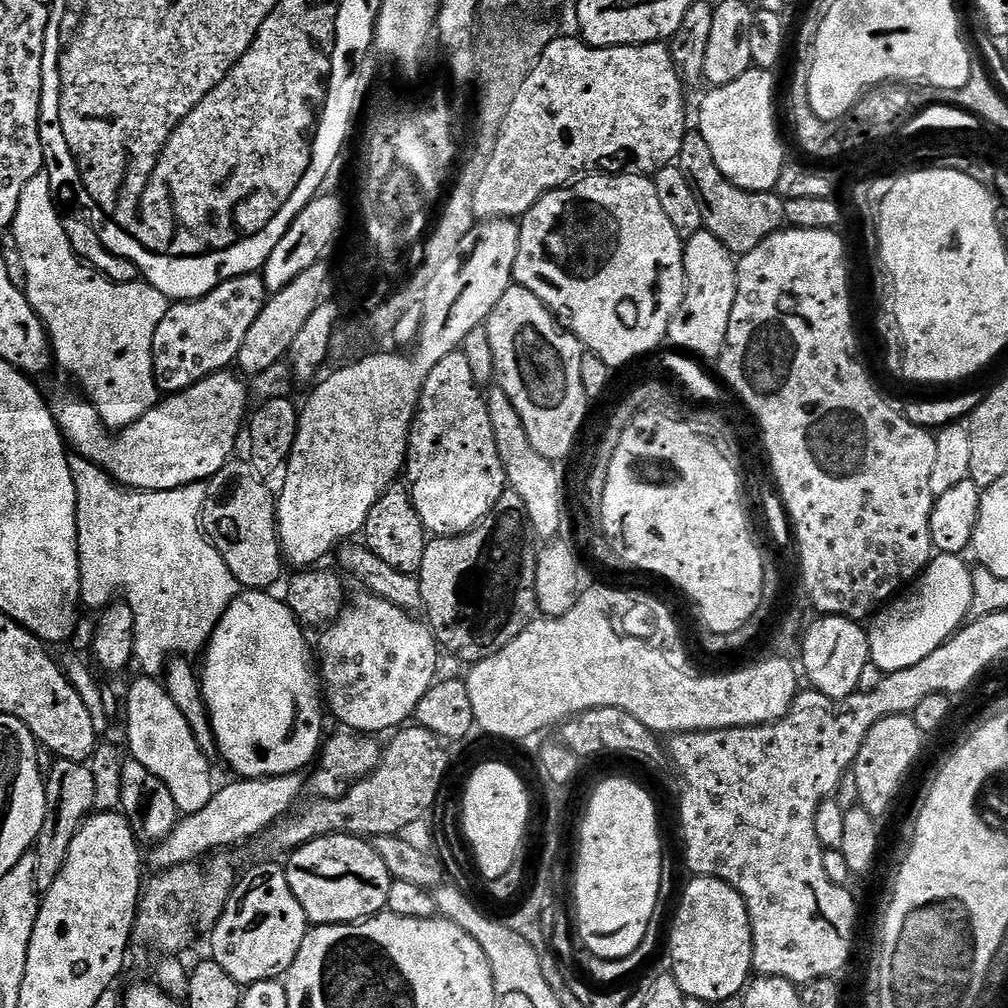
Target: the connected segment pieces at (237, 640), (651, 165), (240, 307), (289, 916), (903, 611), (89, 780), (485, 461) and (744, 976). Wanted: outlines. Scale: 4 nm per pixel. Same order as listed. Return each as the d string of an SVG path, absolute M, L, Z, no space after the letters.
M244 590L232 601L232 604L222 614L218 626L214 630L212 639L206 645L208 657L202 664L202 675L200 685L206 698L208 707L208 717L212 723L212 729L216 735L216 747L219 755L224 755L224 760L230 767L236 771L237 777L245 780L260 780L261 778L270 778L271 776L290 776L301 773L304 767L311 765L317 759L321 751L324 734L324 716L326 717L326 704L322 699L322 681L318 671L317 661L314 659L314 648L308 645L308 640L304 637L305 629L302 627L296 615L290 611L287 603L283 599L275 600L273 593L268 590Z
M557 35L553 38L550 46L546 46L546 50L532 67L532 72L526 78L526 82L522 82L518 94L514 94L514 102L510 102L510 110L506 110L506 118L498 130L498 142L494 146L494 154L490 154L490 163L486 166L486 171L482 173L482 178L474 190L474 214L477 221L522 218L545 194L553 192L555 188L565 187L573 178L584 173L655 174L659 168L669 167L675 161L678 150L682 150L682 138L686 131L686 125L684 125L686 85L674 66L671 47L667 43L661 42L618 45L616 48L592 48L582 39L573 36Z
M253 274L222 282L217 288L210 290L210 294L197 300L173 303L168 309L166 318L158 322L158 330L154 330L152 361L157 389L164 394L181 392L206 379L207 376L212 376L215 372L231 369L236 364L236 356L242 350L242 342L246 342L246 333L250 331L250 326L254 326L254 318L262 314L269 295L263 275Z
M260 864L237 879L224 913L212 927L210 956L241 986L275 980L287 973L309 927L307 914L290 890L287 871L281 865Z
M935 555L913 585L911 594L891 601L871 619L868 652L875 667L887 674L917 665L959 631L971 613L973 602L973 571L963 560L961 555Z
M57 759L55 763L56 765L46 772L48 789L46 818L42 822L42 830L34 845L37 854L37 870L34 872L34 878L40 890L47 890L50 886L54 886L54 878L60 876L62 866L66 862L66 854L70 854L70 842L74 842L78 830L84 825L84 821L93 815L97 807L95 806L96 776L88 769L89 765L61 759Z
M463 351L446 354L446 358L442 358L442 362L438 362L438 366L434 366L426 378L408 437L406 476L407 472L406 488L411 493L414 510L421 519L424 531L436 538L460 536L468 532L506 491L505 474L495 445L485 397L481 385L474 382L474 374L470 374L470 365L466 363Z
M698 876L689 881L684 888L684 897L680 900L680 909L676 912L676 921L672 924L672 933L668 936L668 952L672 955L670 974L684 991L685 997L693 1001L705 1000L708 1004L720 1004L731 996L739 997L753 975L750 914L738 890L726 882L713 876Z

